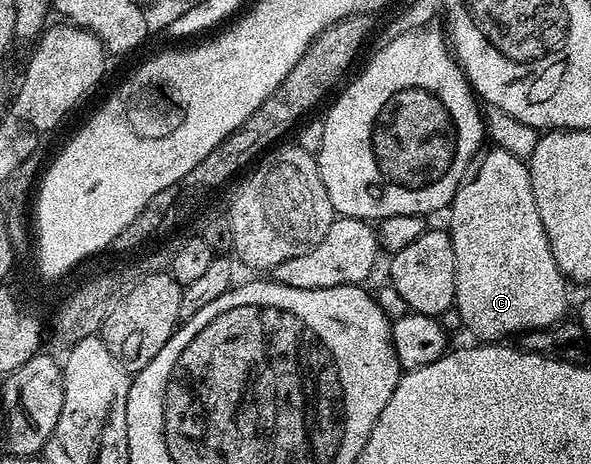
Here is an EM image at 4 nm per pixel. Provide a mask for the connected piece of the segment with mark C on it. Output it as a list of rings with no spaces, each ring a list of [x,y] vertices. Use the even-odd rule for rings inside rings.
[[[496,147],[490,148],[490,150],[490,153],[485,151],[480,154],[471,175],[466,176],[455,191],[453,202],[449,204],[447,210],[447,216],[449,216],[447,232],[455,251],[455,306],[459,315],[462,316],[463,326],[477,336],[474,338],[478,342],[501,343],[509,339],[512,333],[520,335],[528,333],[531,329],[547,329],[558,324],[566,316],[565,308],[569,305],[569,289],[565,286],[567,278],[559,271],[555,255],[551,255],[551,247],[547,243],[547,231],[543,231],[543,219],[539,219],[539,207],[535,207],[535,195],[531,187],[528,164],[522,158],[511,155],[511,151],[503,151]]]

